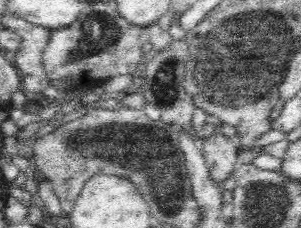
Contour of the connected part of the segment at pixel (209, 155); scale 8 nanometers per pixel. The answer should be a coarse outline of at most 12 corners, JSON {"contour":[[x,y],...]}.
{"contour":[[219,131],[199,144],[209,175],[222,185],[238,163],[237,144]]}

